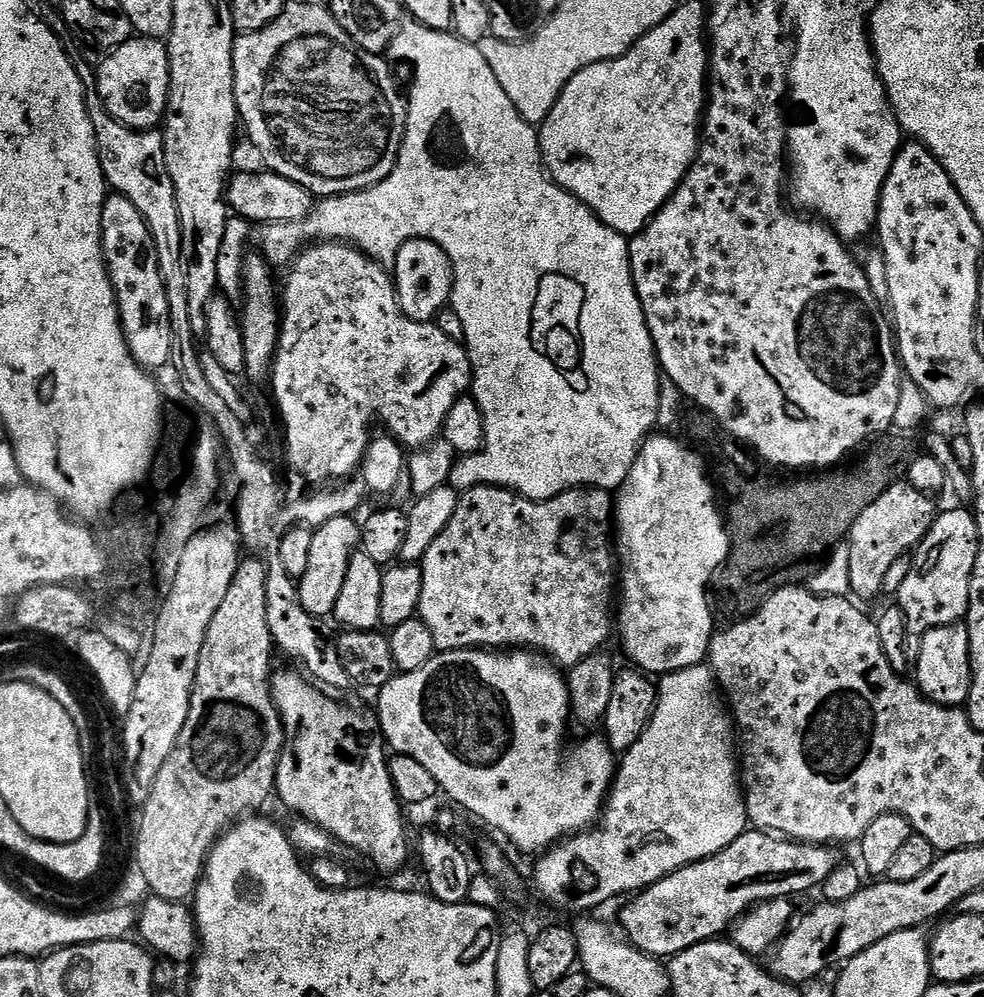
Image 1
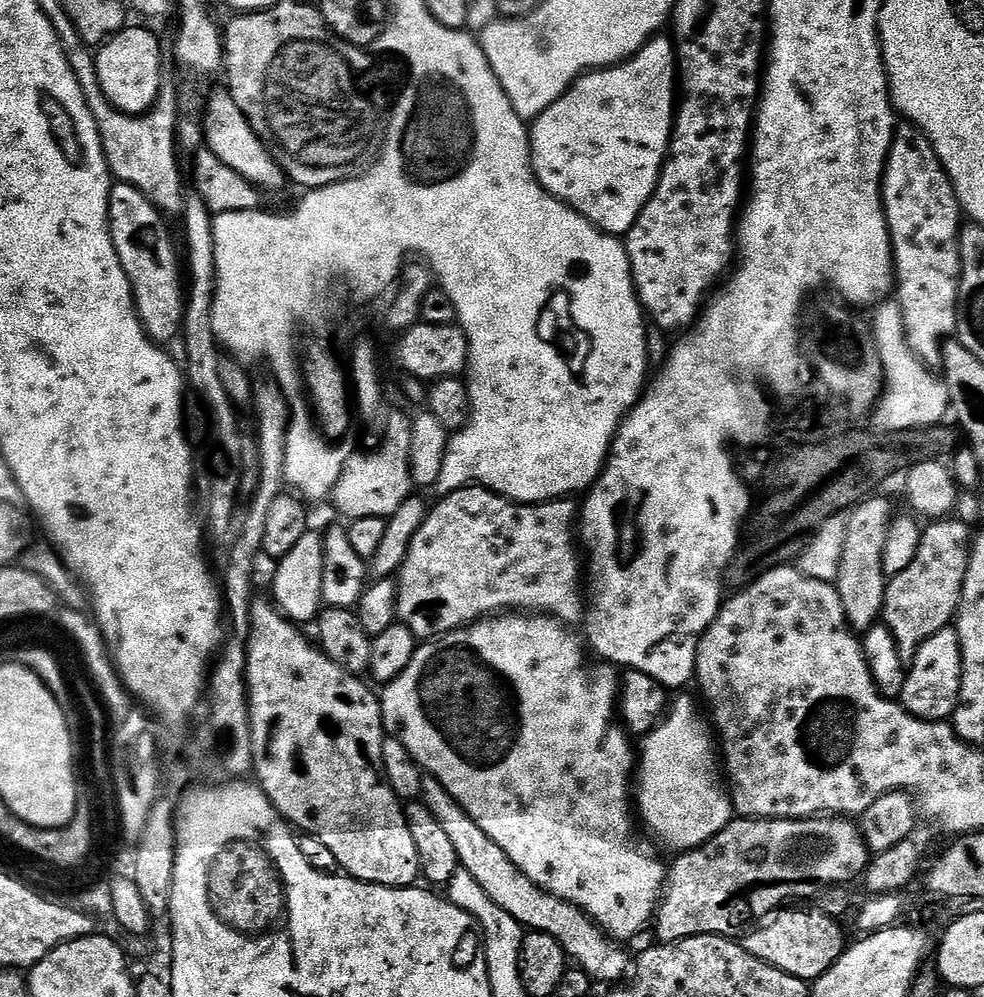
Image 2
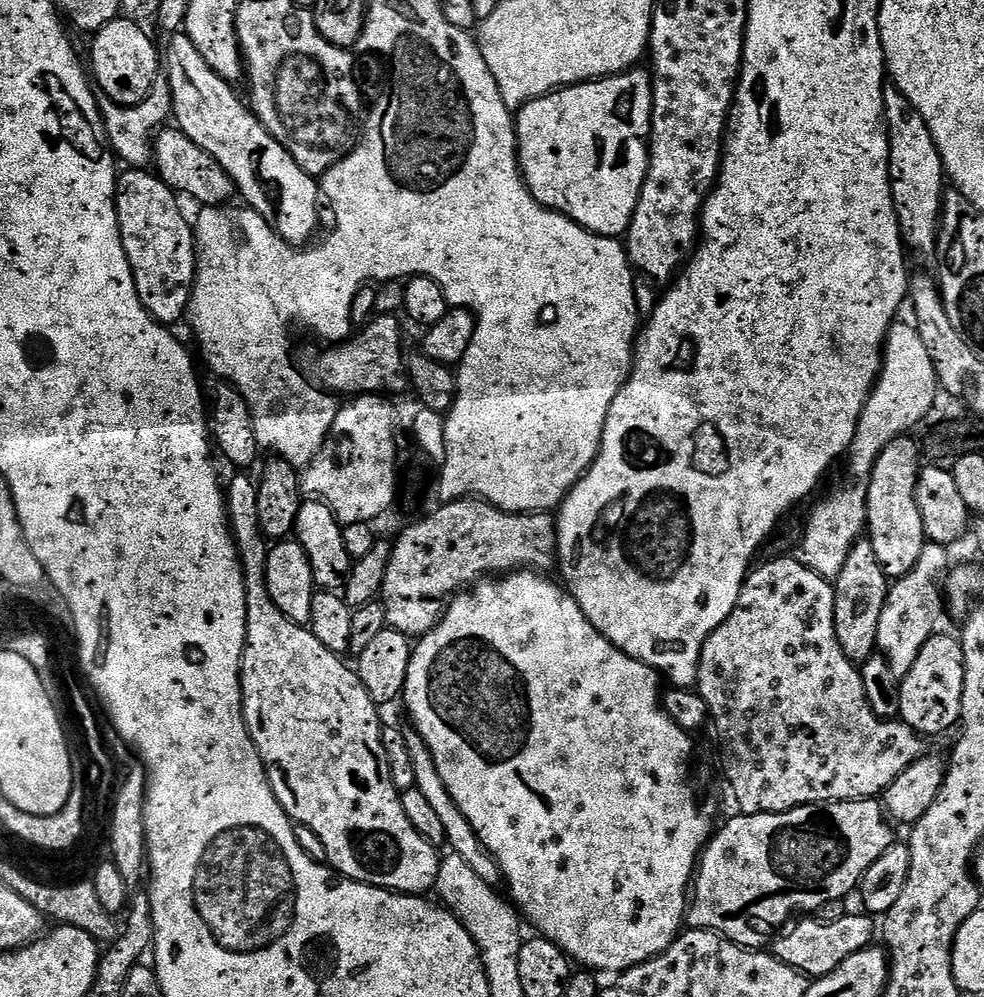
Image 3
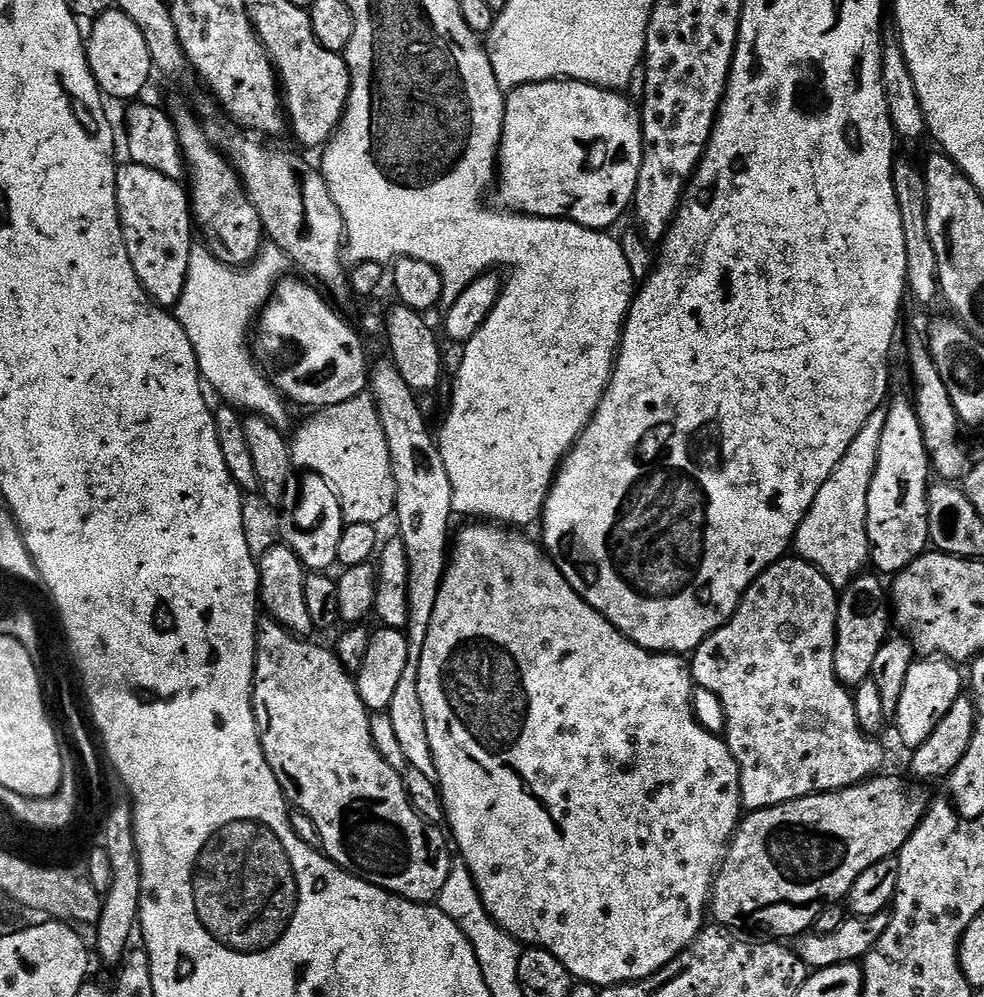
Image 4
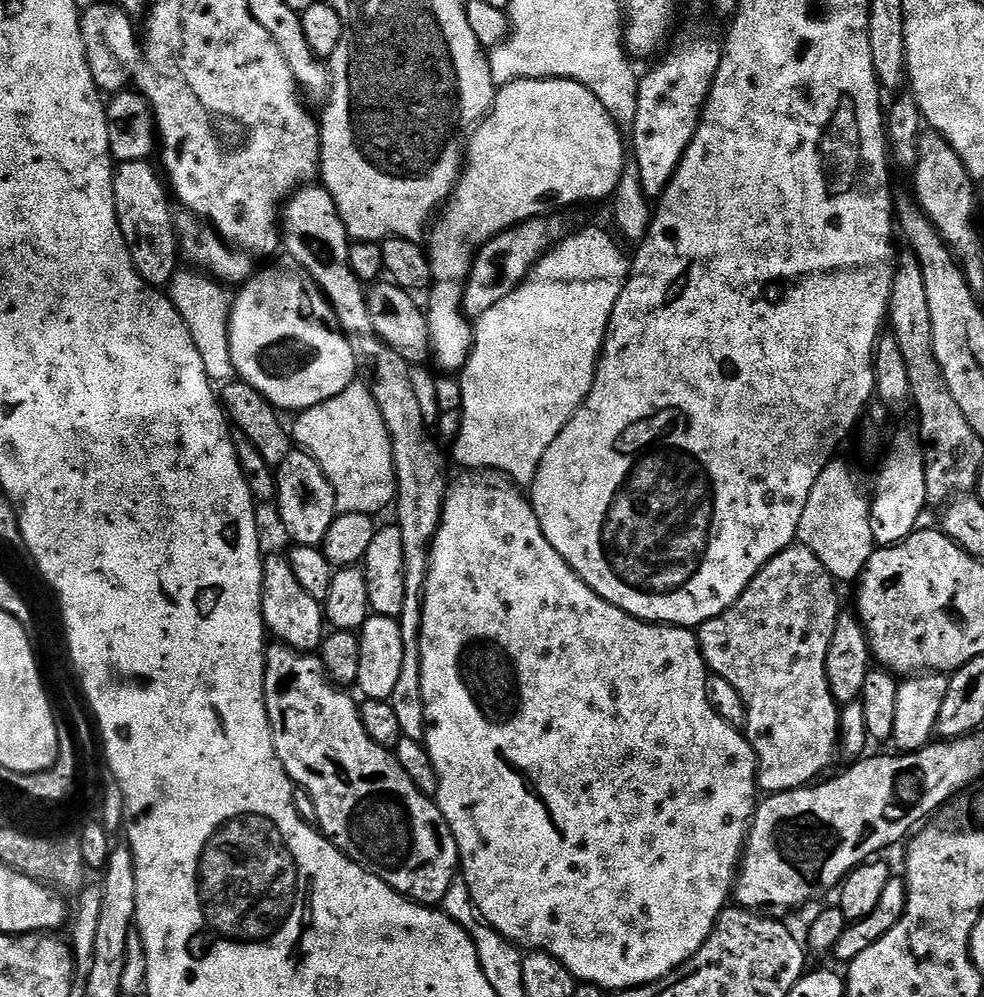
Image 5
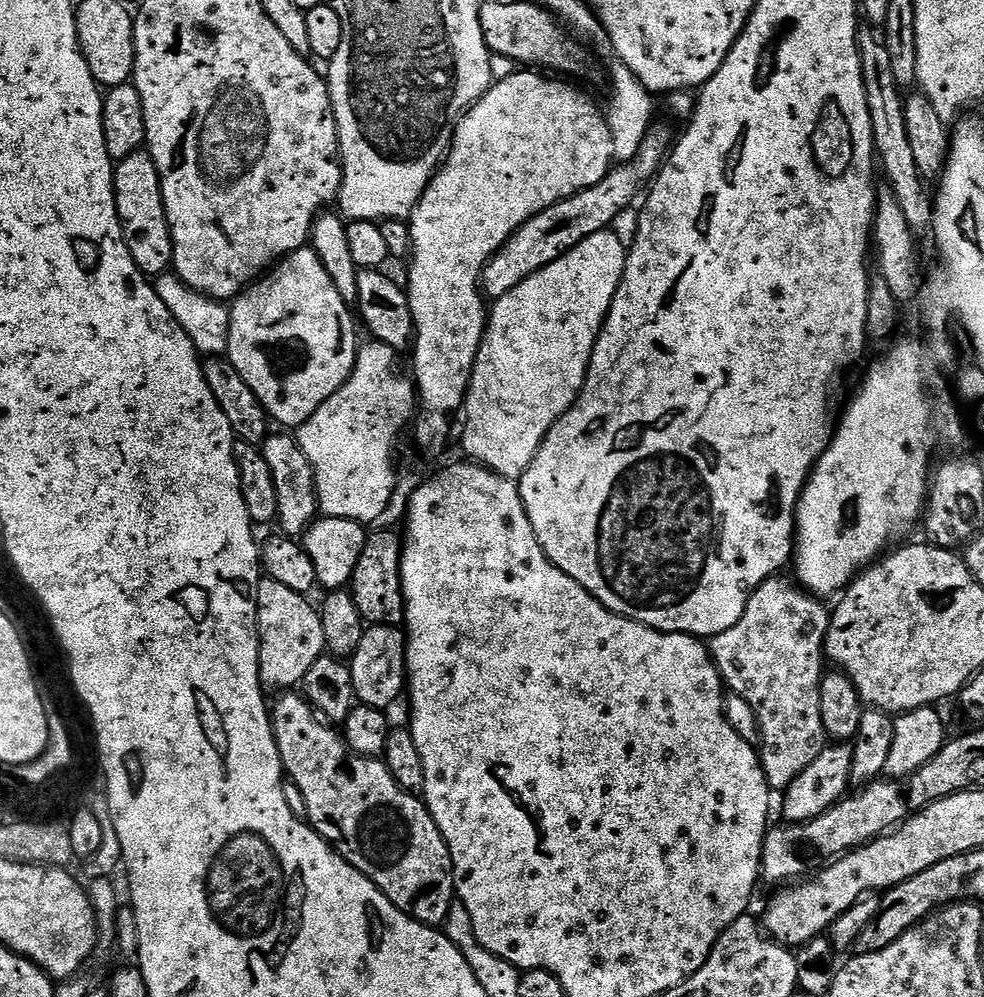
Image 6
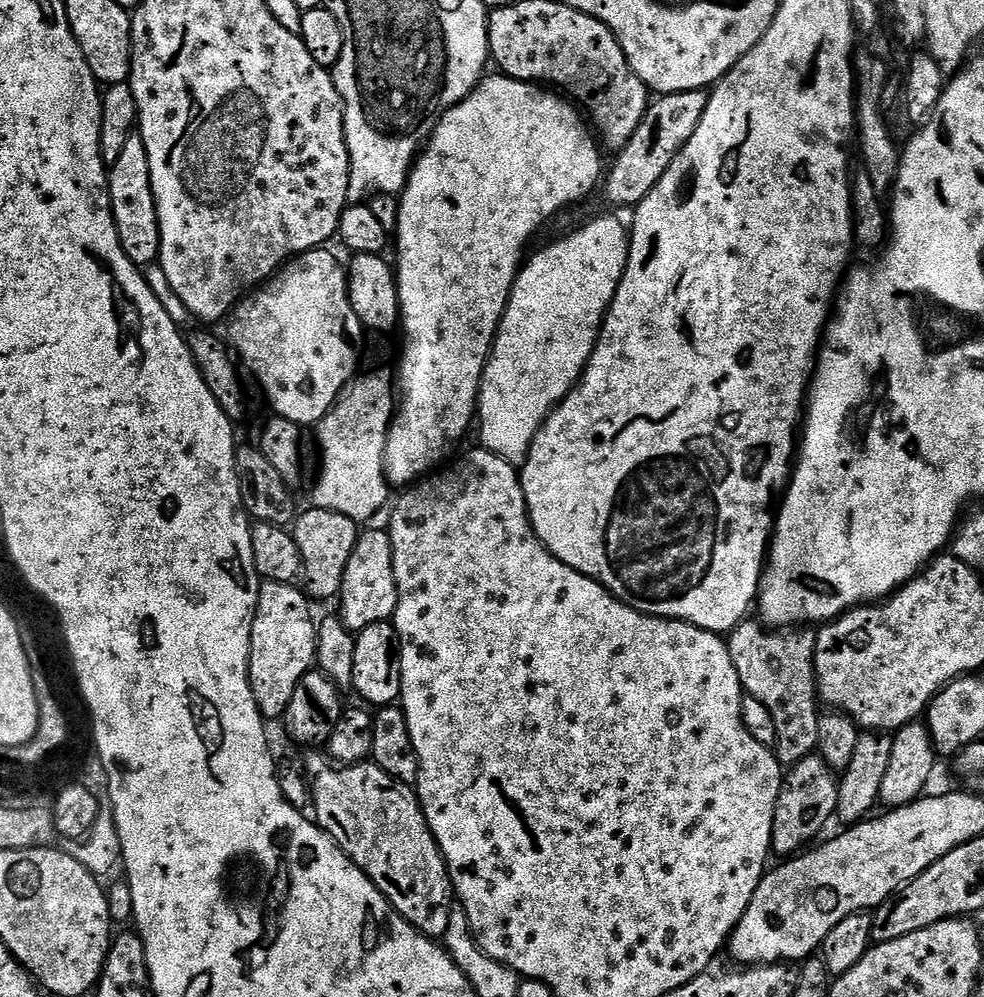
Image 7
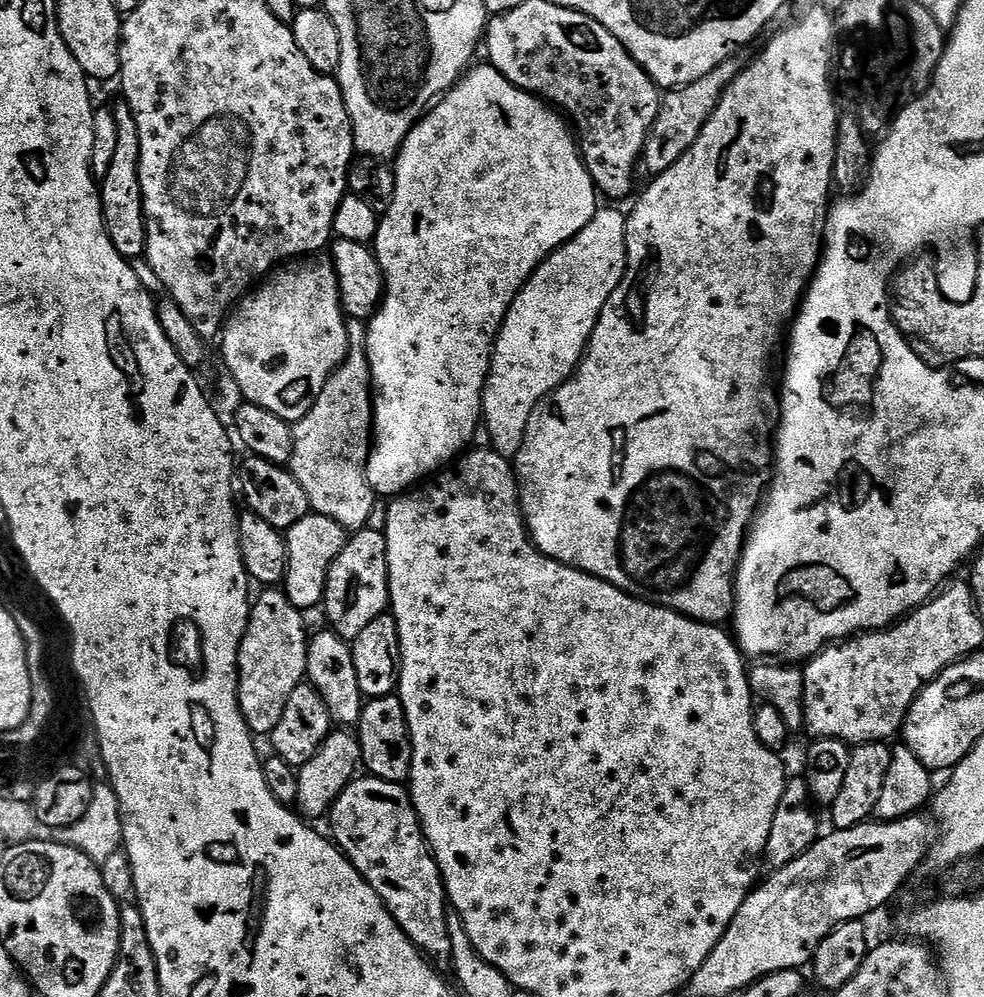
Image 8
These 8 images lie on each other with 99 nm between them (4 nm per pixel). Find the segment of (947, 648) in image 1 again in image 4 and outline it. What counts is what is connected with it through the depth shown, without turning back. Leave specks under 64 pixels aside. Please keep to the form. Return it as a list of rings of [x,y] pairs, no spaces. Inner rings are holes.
[[[920,658],[910,666],[910,670],[906,674],[906,686],[902,689],[902,698],[898,698],[898,710],[894,714],[894,724],[896,720],[896,732],[900,735],[902,743],[908,747],[908,750],[915,750],[918,746],[922,746],[922,742],[926,742],[926,738],[930,738],[930,734],[934,734],[934,726],[938,726],[938,722],[942,722],[942,718],[946,718],[946,713],[950,711],[950,706],[954,706],[954,702],[962,695],[963,686],[966,680],[960,677],[960,672],[955,663],[951,660],[943,658]]]

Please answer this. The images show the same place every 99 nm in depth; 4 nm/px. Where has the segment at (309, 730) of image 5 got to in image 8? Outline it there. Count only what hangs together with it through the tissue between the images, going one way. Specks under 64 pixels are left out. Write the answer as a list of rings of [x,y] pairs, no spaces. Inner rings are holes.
[[[361,775],[333,802],[331,820],[330,836],[336,847],[379,894],[406,938],[410,938],[437,969],[451,969],[450,908],[446,903],[444,879],[428,847],[428,838],[412,805],[409,789],[377,776]]]

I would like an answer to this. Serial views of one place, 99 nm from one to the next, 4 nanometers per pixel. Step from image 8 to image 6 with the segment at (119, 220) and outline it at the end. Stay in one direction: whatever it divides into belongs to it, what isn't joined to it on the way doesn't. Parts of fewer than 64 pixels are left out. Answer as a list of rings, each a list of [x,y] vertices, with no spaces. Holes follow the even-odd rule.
[[[147,150],[130,154],[115,165],[112,181],[124,241],[134,262],[149,278],[165,275],[172,268],[172,235],[168,229],[160,175],[154,166],[154,158]]]

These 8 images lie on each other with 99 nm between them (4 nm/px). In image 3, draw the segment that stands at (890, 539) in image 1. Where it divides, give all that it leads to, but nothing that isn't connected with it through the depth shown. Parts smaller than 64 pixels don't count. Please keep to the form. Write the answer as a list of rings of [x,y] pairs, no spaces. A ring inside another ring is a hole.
[[[862,538],[852,547],[850,558],[846,558],[846,566],[842,566],[840,575],[835,577],[834,587],[834,624],[838,642],[853,662],[868,660],[877,651],[878,618],[882,618],[882,606],[886,606],[890,587],[890,578],[882,570],[871,540]]]

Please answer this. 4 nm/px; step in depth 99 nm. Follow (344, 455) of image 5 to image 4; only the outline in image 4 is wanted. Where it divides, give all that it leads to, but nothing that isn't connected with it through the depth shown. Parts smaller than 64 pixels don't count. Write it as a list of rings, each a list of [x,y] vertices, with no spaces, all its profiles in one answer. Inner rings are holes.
[[[371,395],[355,396],[346,402],[338,402],[329,408],[313,411],[309,416],[312,417],[297,430],[296,437],[291,437],[293,464],[297,469],[307,470],[313,476],[321,476],[331,486],[342,506],[342,514],[347,523],[379,525],[380,520],[386,519],[387,516],[389,519],[396,507],[396,487],[382,418]]]

